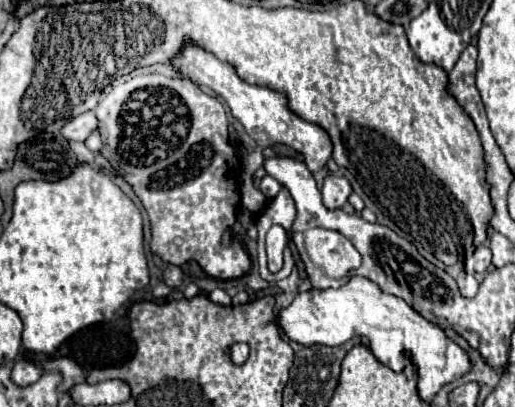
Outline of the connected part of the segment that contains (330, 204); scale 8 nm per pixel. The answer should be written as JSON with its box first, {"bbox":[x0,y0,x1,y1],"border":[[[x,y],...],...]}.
{"bbox":[321,174,351,210],"border":[[[327,174],[323,180],[323,186],[321,186],[321,194],[323,194],[323,204],[327,208],[331,208],[331,210],[341,208],[351,194],[351,184],[343,176]]]}

